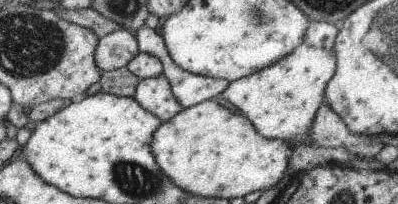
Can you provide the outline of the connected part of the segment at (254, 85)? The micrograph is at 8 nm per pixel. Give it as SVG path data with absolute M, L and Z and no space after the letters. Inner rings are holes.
M309 21L300 44L290 54L270 66L245 77L230 81L221 92L223 98L237 108L256 129L261 137L280 139L293 144L293 154L285 174L296 174L324 164L342 164L362 160L345 147L323 149L312 147L307 138L309 126L318 107L324 102L325 84L332 78L335 69L334 41L338 32L336 24L324 21Z

